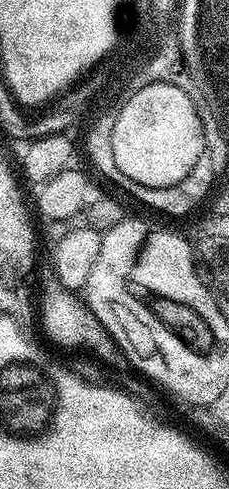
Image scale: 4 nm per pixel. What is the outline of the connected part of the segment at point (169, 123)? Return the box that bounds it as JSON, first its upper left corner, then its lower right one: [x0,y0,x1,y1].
[112,83,205,187]

